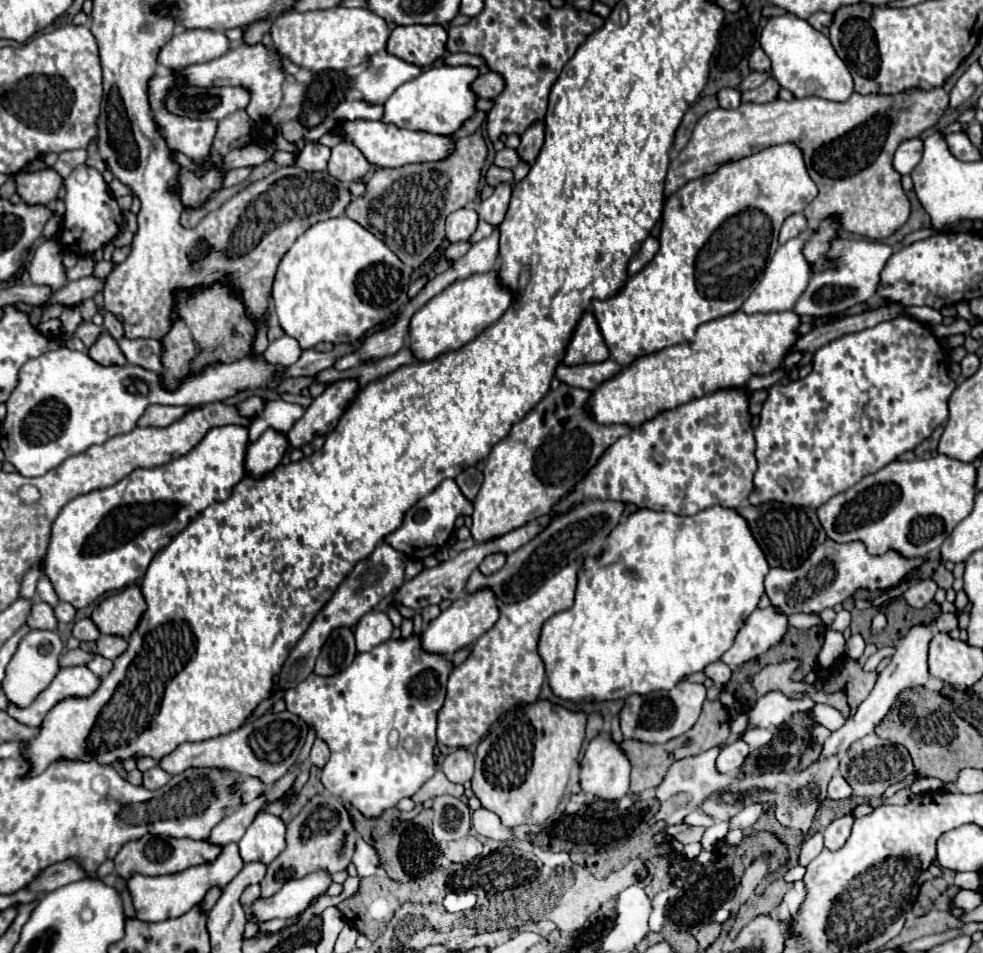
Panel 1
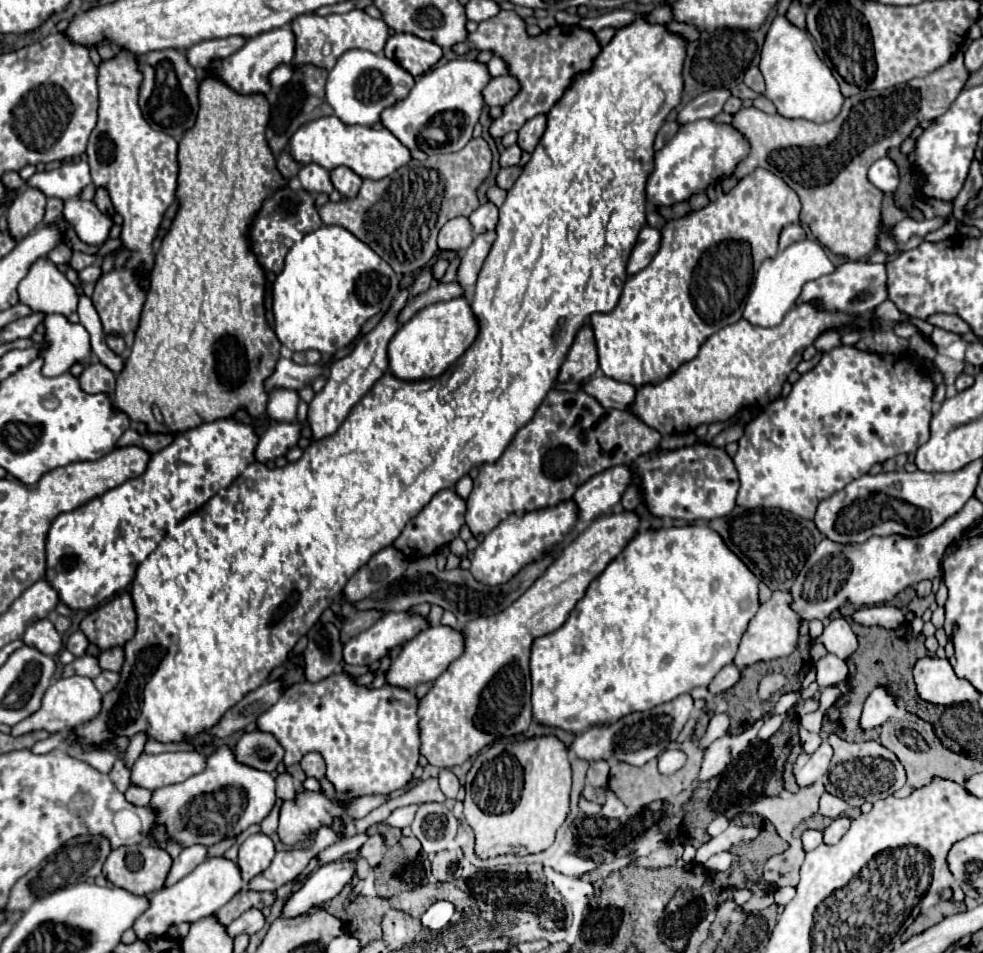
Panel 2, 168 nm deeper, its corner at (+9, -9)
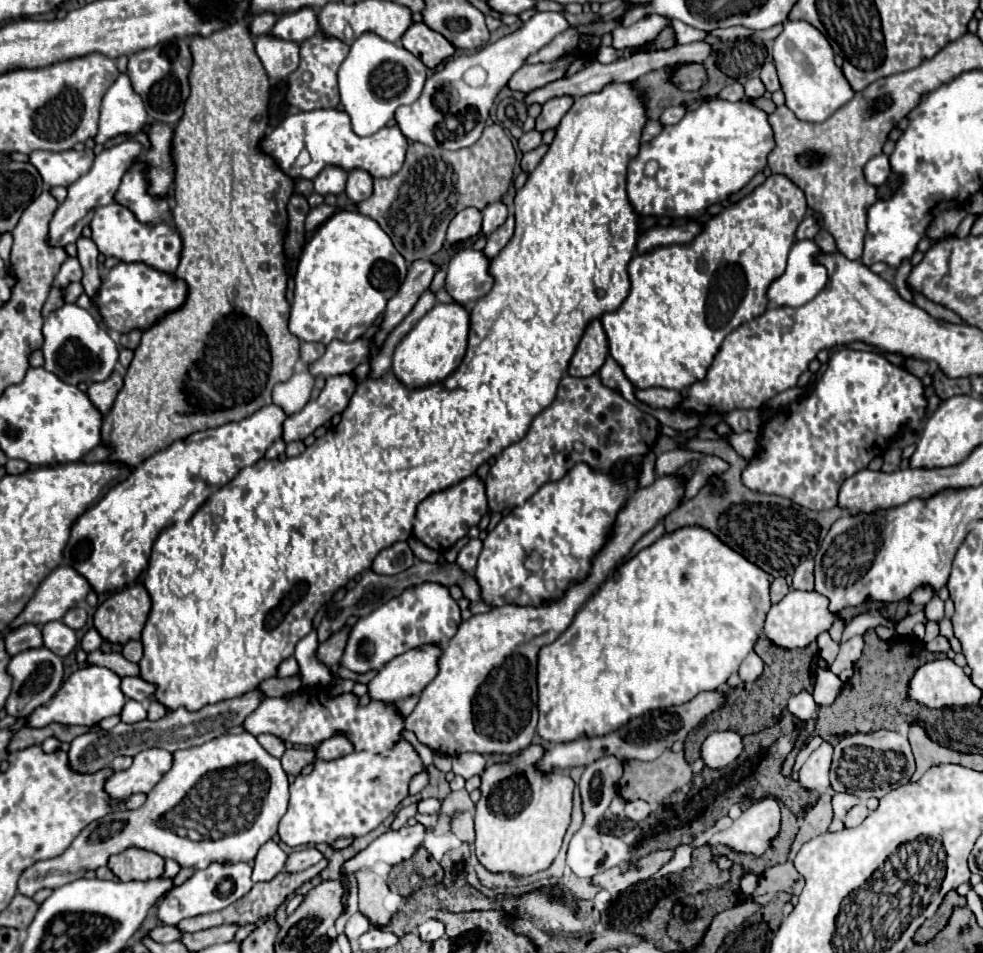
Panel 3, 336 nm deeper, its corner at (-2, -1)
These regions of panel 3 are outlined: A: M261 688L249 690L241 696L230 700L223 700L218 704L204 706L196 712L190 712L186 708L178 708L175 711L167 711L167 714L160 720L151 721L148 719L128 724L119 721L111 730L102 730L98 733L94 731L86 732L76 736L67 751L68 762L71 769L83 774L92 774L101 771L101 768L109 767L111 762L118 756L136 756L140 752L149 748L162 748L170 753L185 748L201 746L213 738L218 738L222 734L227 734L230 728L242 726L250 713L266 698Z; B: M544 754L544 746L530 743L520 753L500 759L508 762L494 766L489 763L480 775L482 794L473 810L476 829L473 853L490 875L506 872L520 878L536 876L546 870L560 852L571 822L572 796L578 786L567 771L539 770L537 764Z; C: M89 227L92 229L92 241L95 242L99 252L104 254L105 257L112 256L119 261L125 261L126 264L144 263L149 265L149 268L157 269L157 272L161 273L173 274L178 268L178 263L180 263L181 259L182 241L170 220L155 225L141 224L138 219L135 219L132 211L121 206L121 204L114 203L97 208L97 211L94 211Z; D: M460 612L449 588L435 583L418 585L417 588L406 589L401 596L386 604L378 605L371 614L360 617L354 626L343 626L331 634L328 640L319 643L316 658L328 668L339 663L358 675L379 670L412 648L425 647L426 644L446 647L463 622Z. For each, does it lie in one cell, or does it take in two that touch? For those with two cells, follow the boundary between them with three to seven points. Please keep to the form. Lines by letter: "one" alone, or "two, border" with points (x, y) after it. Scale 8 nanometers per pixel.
A: one
B: one
C: one
D: two, border (351, 627), (346, 636), (345, 646), (338, 660), (339, 662)

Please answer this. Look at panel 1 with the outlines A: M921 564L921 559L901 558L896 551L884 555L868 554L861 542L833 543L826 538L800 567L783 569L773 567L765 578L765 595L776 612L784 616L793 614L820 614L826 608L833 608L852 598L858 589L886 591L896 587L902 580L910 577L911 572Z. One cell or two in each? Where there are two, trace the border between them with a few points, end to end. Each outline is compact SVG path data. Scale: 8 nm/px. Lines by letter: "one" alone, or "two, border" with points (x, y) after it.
A: one

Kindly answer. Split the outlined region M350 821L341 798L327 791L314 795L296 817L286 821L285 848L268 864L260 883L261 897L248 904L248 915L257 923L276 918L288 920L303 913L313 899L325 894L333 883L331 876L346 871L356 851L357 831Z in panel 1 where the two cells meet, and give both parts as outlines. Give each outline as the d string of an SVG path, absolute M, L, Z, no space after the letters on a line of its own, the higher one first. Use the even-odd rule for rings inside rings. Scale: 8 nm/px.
M324 791L312 797L293 819L286 821L285 848L267 866L261 886L261 897L270 897L292 879L301 879L316 871L334 873L346 871L356 851L357 831L350 822L344 801Z
M322 870L301 879L292 879L274 895L253 900L246 912L257 923L272 922L276 918L288 920L309 908L311 901L325 894L331 883L331 875Z

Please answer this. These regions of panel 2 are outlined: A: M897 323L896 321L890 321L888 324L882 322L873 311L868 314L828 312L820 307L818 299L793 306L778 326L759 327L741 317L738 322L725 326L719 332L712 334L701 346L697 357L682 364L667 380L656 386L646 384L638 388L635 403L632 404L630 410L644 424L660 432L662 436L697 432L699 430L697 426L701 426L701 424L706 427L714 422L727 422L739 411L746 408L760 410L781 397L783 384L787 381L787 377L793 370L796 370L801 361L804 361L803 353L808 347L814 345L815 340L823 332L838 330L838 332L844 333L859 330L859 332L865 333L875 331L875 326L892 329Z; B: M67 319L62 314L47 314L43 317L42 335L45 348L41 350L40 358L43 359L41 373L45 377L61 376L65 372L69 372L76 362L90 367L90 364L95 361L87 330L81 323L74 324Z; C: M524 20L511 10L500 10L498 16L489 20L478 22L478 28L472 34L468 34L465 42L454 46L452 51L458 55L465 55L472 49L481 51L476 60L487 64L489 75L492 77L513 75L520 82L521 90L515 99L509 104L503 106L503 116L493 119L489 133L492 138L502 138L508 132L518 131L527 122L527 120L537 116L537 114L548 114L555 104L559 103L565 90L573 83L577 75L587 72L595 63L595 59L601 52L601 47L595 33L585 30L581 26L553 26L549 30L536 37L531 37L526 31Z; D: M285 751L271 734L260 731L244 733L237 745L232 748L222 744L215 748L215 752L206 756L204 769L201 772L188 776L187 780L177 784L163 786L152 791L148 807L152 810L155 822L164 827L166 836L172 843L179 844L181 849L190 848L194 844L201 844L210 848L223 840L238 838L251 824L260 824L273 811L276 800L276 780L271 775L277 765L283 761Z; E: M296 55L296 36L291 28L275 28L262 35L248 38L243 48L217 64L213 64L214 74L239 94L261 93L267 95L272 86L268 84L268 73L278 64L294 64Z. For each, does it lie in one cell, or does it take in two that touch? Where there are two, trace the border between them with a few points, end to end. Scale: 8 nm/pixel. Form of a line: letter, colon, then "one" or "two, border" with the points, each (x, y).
A: one
B: one
C: two, border (481, 51), (491, 50), (496, 55), (499, 55), (508, 66), (508, 74)
D: two, border (234, 748), (234, 755), (239, 761), (270, 773)
E: one

